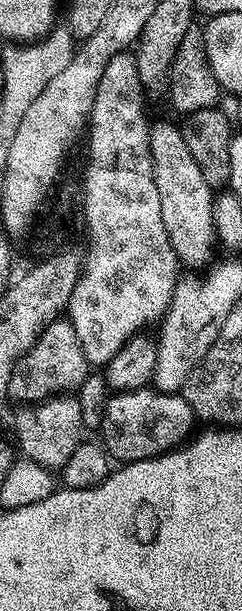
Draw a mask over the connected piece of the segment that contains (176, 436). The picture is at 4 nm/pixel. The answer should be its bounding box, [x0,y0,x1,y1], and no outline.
[102,388,197,463]

